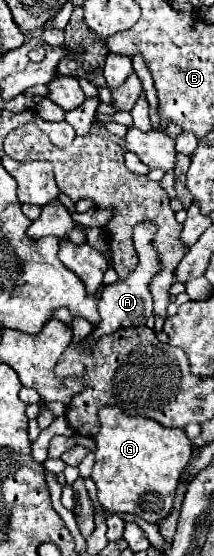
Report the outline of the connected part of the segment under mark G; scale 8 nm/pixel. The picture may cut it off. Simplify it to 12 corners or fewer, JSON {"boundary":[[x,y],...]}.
{"boundary":[[99,411],[91,479],[107,513],[163,521],[183,429]]}

